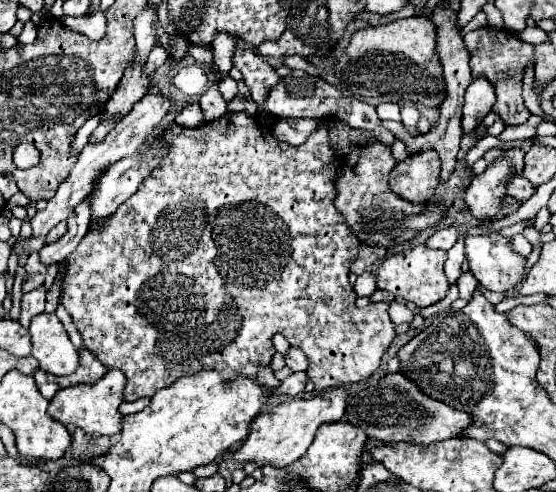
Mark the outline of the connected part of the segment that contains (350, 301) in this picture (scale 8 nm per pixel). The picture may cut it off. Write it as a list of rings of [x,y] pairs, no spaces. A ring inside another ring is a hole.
[[[228,112],[224,118],[216,122],[202,124],[198,128],[182,128],[178,124],[170,124],[170,154],[152,170],[152,174],[140,184],[136,194],[132,194],[126,202],[118,206],[118,210],[100,224],[90,224],[86,236],[78,244],[78,248],[66,258],[64,268],[64,294],[62,304],[72,316],[74,326],[84,338],[86,348],[96,354],[100,362],[110,368],[124,370],[128,376],[128,384],[124,390],[126,400],[138,400],[142,396],[154,396],[156,390],[170,386],[176,378],[184,374],[194,374],[200,368],[216,368],[232,378],[236,374],[246,374],[256,378],[256,364],[268,364],[272,358],[272,334],[282,332],[290,344],[300,348],[308,356],[308,380],[314,382],[316,390],[334,388],[352,382],[364,382],[370,374],[376,372],[380,366],[382,354],[394,340],[394,324],[388,316],[388,302],[372,302],[370,308],[358,308],[354,288],[348,282],[348,266],[356,260],[358,254],[358,236],[346,224],[338,208],[334,206],[336,200],[336,176],[338,170],[344,166],[344,156],[340,156],[328,140],[330,128],[326,126],[328,118],[322,120],[318,130],[310,134],[310,138],[302,146],[292,146],[282,142],[274,134],[274,126],[264,126],[260,118],[248,116],[246,112]]]

